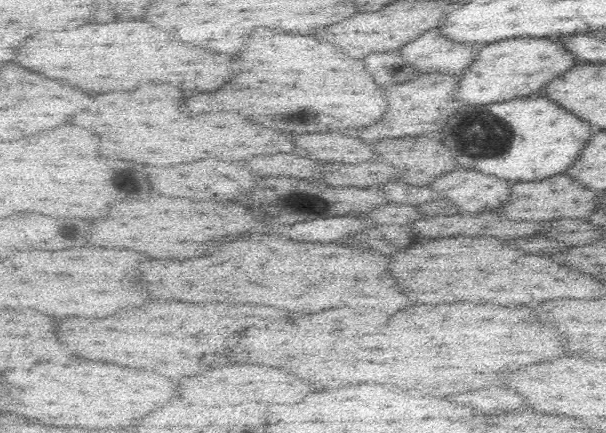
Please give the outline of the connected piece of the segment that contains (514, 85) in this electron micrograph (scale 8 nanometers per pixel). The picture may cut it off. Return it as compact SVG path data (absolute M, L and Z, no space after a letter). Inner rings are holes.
M517 38L491 43L485 49L481 49L475 61L463 71L457 99L469 105L489 105L517 97L527 97L539 93L553 79L567 73L571 67L579 63L583 61L577 61L571 50L565 49L565 45L555 43L549 38Z

